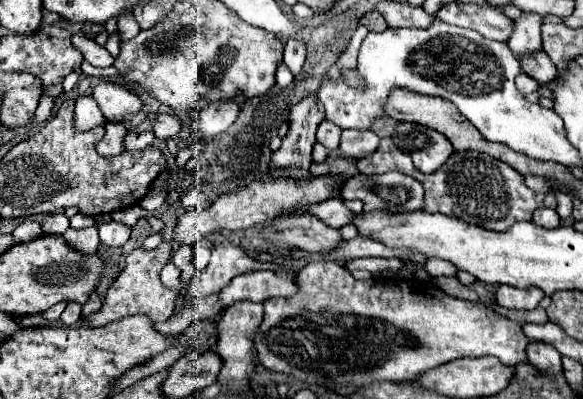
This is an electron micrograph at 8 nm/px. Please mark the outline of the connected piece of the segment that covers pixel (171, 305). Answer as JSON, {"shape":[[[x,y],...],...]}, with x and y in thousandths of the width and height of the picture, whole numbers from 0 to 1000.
{"shape":[[[276,604],[276,614],[259,624],[259,629],[238,619],[225,639],[218,639],[214,674],[204,684],[201,704],[187,719],[173,779],[166,779],[166,784],[160,784],[153,794],[142,794],[142,799],[153,799],[153,810],[160,820],[184,815],[190,805],[201,805],[201,799],[211,799],[211,794],[221,794],[221,789],[235,789],[235,784],[256,789],[262,810],[286,805],[297,789],[297,779],[300,779],[304,734],[276,709],[273,684],[286,664],[286,654],[293,644],[293,629],[297,629],[293,604]]]}

